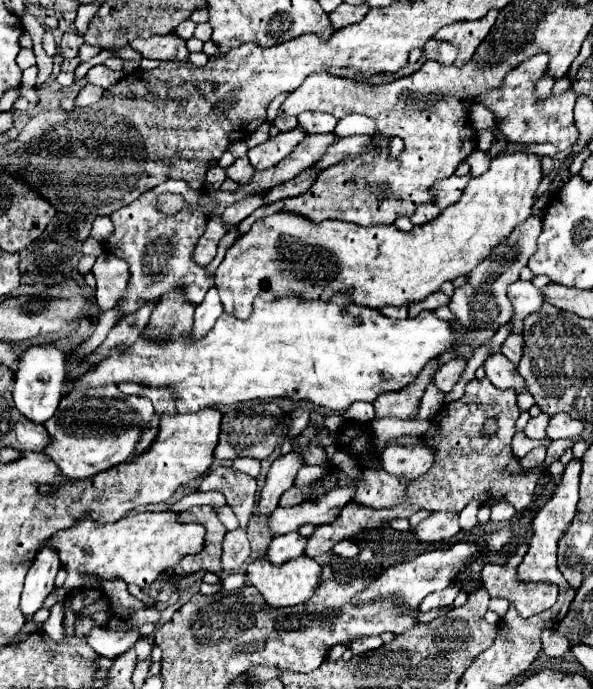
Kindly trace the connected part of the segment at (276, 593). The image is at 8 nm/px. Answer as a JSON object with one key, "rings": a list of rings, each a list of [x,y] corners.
{"rings":[[[300,555],[292,561],[286,561],[284,565],[272,565],[266,557],[260,557],[248,565],[246,575],[248,575],[248,581],[262,593],[264,601],[270,607],[278,609],[278,607],[292,607],[292,605],[306,603],[314,595],[316,587],[320,585],[322,567],[308,555]]]}

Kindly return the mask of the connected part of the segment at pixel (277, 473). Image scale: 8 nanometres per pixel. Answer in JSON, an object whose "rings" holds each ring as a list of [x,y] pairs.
{"rings":[[[298,453],[282,455],[282,457],[278,457],[278,459],[272,463],[270,473],[268,473],[268,477],[266,477],[266,485],[264,485],[262,495],[260,495],[258,515],[256,515],[256,517],[266,519],[266,517],[278,507],[280,495],[294,485],[296,473],[298,473],[298,469],[300,469],[302,465],[304,465],[304,463],[300,461],[300,455],[298,455]]]}

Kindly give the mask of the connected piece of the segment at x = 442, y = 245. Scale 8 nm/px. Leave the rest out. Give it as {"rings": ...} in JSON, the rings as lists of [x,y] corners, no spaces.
{"rings":[[[520,149],[502,153],[490,161],[490,169],[484,175],[470,179],[458,203],[444,209],[438,219],[422,227],[414,227],[410,233],[400,231],[394,225],[360,227],[346,221],[322,221],[320,225],[312,225],[312,221],[304,221],[302,217],[296,217],[296,213],[276,213],[264,217],[252,225],[246,235],[234,241],[234,245],[226,251],[224,261],[216,269],[214,287],[220,293],[224,311],[238,319],[250,317],[252,301],[258,295],[262,295],[266,301],[276,301],[282,297],[330,301],[336,295],[348,295],[356,305],[370,309],[422,301],[430,293],[438,291],[442,283],[460,275],[466,277],[484,257],[488,257],[488,253],[492,253],[494,245],[506,239],[518,223],[532,215],[534,195],[540,179],[542,169],[538,155]]]}

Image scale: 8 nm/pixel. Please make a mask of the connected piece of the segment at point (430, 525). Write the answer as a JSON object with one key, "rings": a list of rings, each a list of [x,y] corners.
{"rings":[[[432,513],[428,519],[412,527],[412,533],[422,543],[442,543],[460,531],[456,513]]]}

